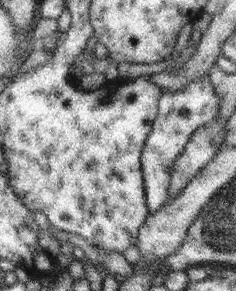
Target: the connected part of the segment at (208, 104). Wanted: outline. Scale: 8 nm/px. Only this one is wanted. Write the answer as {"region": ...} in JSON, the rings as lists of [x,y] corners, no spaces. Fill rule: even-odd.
{"region":[[[208,75],[198,77],[195,81],[177,92],[161,89],[158,114],[151,133],[142,148],[142,170],[145,186],[145,199],[151,214],[156,212],[166,201],[171,183],[171,172],[177,156],[190,141],[193,132],[212,122],[220,113],[220,103]]]}

